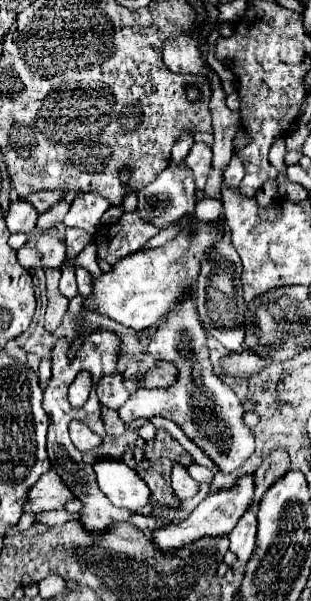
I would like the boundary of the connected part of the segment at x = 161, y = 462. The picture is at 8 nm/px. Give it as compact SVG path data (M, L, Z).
M157 430L155 438L147 442L143 452L147 460L139 464L139 476L151 488L151 504L179 506L179 500L175 500L171 490L171 464L181 462L187 466L193 460L191 454L165 430Z

